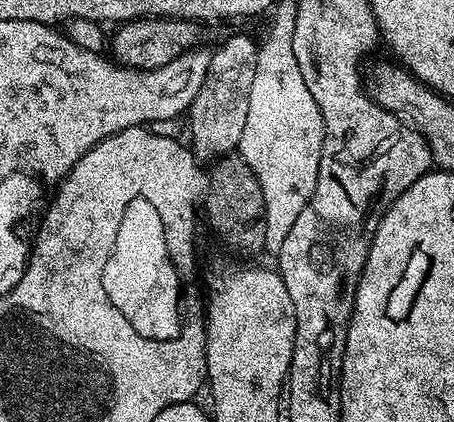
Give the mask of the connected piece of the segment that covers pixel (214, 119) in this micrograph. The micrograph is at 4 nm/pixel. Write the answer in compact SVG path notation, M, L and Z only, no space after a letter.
M229 36L216 49L212 49L207 66L207 78L195 94L195 102L189 107L189 136L193 139L191 151L198 161L213 162L222 156L230 155L240 145L243 138L243 125L247 122L247 102L251 102L251 82L255 82L255 62L259 44L249 36Z

